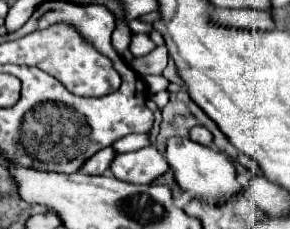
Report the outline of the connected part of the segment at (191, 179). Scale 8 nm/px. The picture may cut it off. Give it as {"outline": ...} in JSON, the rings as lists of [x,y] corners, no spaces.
{"outline":[[[171,136],[167,140],[165,158],[169,166],[175,170],[175,180],[179,182],[179,186],[203,202],[221,204],[229,200],[229,196],[233,198],[237,192],[241,192],[241,186],[235,180],[235,166],[229,162],[225,152],[219,152],[209,146],[201,146],[189,138]]]}

